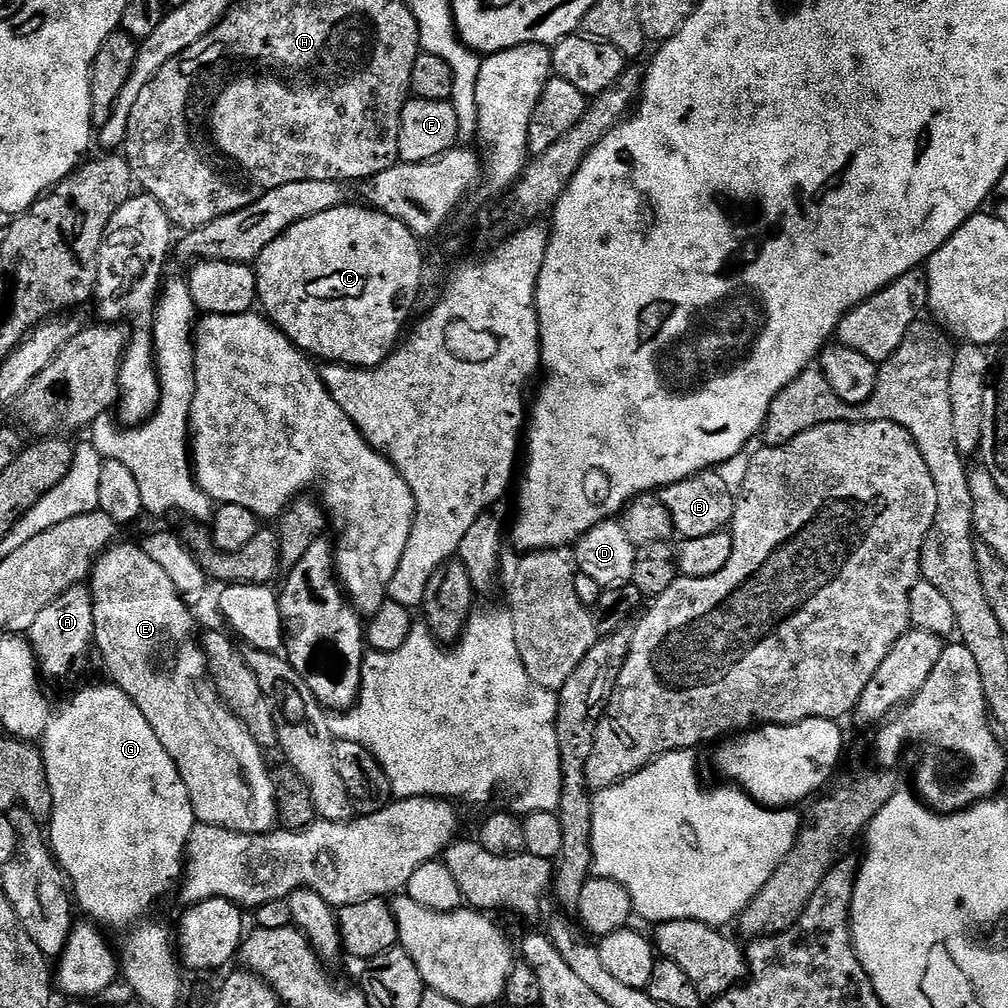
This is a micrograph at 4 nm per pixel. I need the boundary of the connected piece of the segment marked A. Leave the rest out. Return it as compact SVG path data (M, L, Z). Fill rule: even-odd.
M87 583L75 584L68 590L62 590L50 606L42 609L42 614L34 618L34 626L30 629L37 657L42 661L45 673L52 676L68 676L80 660L89 651L93 651L96 643L94 630L94 598L92 589ZM48 671L48 672L47 672Z

